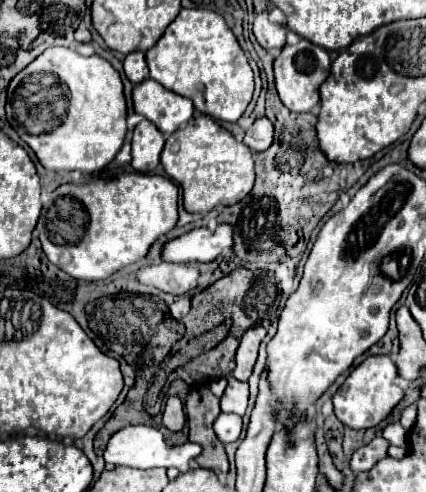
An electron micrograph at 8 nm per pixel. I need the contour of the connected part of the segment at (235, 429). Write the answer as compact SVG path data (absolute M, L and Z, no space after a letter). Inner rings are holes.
M219 414L219 418L213 424L213 430L223 444L235 442L241 436L241 428L243 428L243 420L237 414Z

